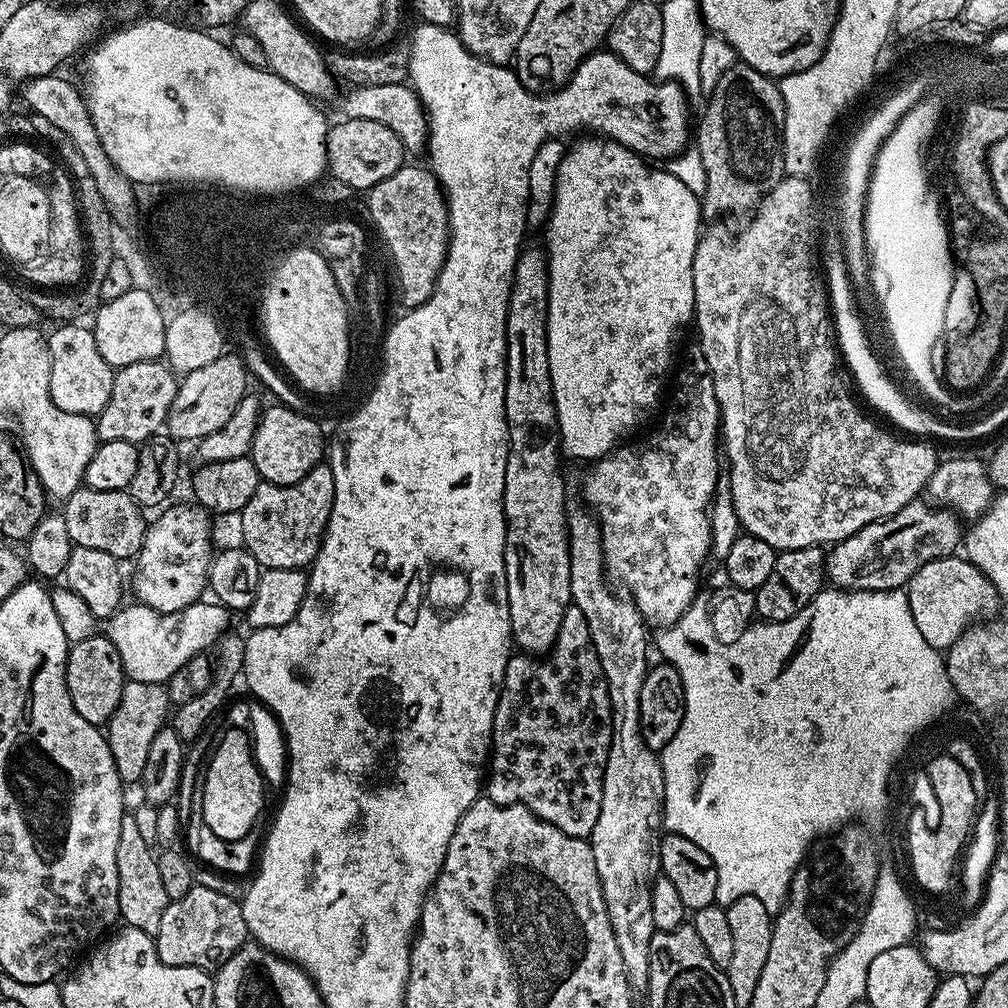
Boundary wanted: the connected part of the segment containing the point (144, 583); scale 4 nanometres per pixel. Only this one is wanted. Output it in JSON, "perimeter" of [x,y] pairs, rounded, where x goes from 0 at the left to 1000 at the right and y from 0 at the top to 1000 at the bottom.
{"perimeter":[[[193,498],[166,504],[158,509],[160,512],[152,520],[150,517],[146,521],[139,550],[133,556],[135,572],[129,575],[130,586],[131,583],[135,586],[134,594],[157,607],[179,606],[203,590],[206,563],[212,551],[211,513]]]}

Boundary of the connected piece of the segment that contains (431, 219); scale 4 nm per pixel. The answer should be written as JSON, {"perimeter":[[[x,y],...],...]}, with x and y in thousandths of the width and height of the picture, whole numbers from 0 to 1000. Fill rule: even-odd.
{"perimeter":[[[400,165],[389,176],[366,188],[363,196],[369,222],[389,253],[400,305],[414,306],[432,290],[433,277],[444,255],[444,200],[438,185],[424,166]]]}

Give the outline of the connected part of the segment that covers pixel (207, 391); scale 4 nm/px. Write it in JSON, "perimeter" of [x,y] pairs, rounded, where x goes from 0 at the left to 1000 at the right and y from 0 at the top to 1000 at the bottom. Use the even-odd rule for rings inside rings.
{"perimeter":[[[235,351],[217,353],[208,359],[208,363],[186,370],[175,383],[173,399],[167,408],[166,432],[176,438],[196,438],[204,431],[212,431],[212,427],[224,423],[224,418],[228,411],[232,411],[236,399],[240,399],[247,388],[246,379],[248,380],[246,365],[242,362],[241,355]]]}

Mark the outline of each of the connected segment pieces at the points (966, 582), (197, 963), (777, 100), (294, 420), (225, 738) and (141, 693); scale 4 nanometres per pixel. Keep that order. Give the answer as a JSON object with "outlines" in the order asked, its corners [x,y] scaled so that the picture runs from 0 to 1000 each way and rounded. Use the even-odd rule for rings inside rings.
{"outlines":[[[[950,550],[919,558],[904,571],[897,585],[915,633],[934,647],[943,643],[969,613],[987,610],[994,599],[984,575],[978,573],[959,553]]],[[[193,878],[182,891],[168,893],[165,907],[161,907],[161,919],[157,919],[157,927],[153,930],[157,950],[161,950],[165,958],[203,962],[221,956],[247,932],[244,911],[238,899],[239,895],[202,878]]],[[[732,62],[728,65],[724,65],[724,69],[720,69],[720,73],[716,73],[716,81],[712,81],[712,85],[701,96],[702,108],[698,111],[698,116],[694,119],[694,124],[688,127],[688,147],[693,151],[696,157],[696,165],[700,165],[700,188],[696,195],[696,210],[699,215],[702,214],[718,214],[721,210],[742,210],[745,211],[754,203],[754,199],[761,194],[763,188],[770,184],[773,179],[777,179],[780,172],[778,170],[778,140],[776,132],[778,129],[778,102],[776,101],[776,93],[774,92],[773,82],[767,76],[756,73],[752,69],[748,69],[737,62]]],[[[283,403],[263,404],[252,431],[248,454],[259,477],[268,480],[291,480],[318,460],[323,452],[321,429],[301,408]]],[[[228,720],[218,730],[218,739],[208,746],[202,775],[200,809],[204,819],[216,827],[216,831],[235,833],[255,820],[254,813],[262,802],[264,777],[258,769],[257,760],[250,746],[250,731],[241,721]],[[236,721],[236,722],[234,722]],[[242,723],[242,726],[241,724]]],[[[127,675],[121,685],[121,692],[117,696],[117,704],[108,712],[105,729],[109,748],[113,752],[113,760],[124,779],[138,779],[145,761],[145,752],[152,738],[153,730],[161,725],[169,714],[169,695],[166,682],[162,679],[146,679]]]]}

